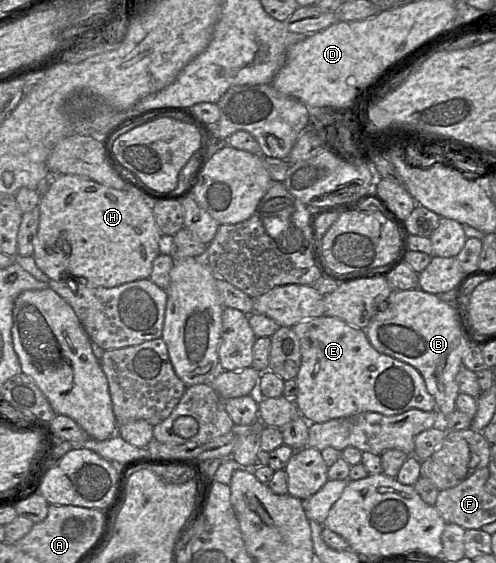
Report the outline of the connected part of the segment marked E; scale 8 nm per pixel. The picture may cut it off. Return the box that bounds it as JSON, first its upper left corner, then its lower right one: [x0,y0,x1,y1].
[292,315,437,423]

